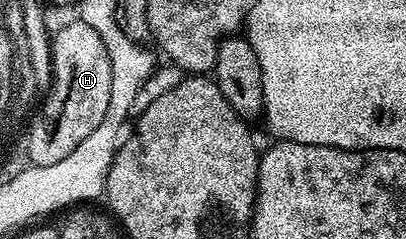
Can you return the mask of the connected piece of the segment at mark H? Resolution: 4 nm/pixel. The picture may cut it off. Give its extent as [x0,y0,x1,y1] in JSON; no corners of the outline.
[31,21,111,165]

